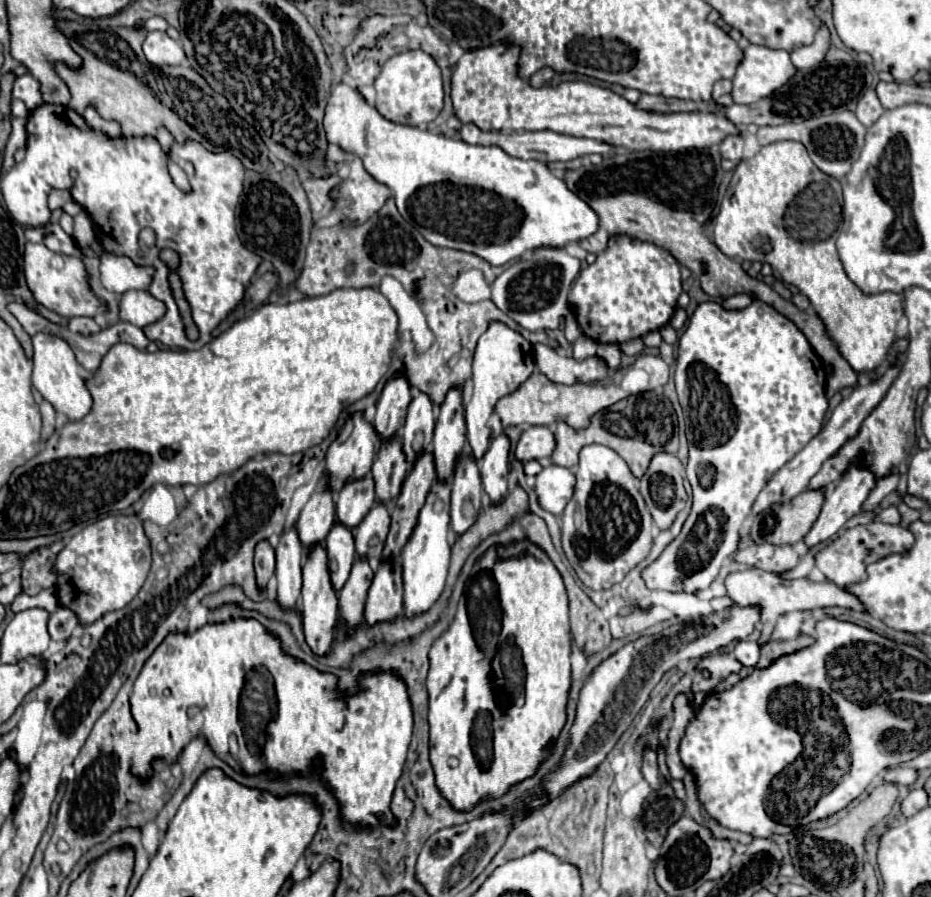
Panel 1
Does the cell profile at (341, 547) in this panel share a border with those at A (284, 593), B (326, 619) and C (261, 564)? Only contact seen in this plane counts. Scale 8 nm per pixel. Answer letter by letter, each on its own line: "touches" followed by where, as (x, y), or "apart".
A: apart
B: touches (328, 570)
C: apart

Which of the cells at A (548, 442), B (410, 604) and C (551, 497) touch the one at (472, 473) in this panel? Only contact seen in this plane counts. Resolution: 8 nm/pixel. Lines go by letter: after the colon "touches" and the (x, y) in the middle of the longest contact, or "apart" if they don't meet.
A: apart
B: touches (449, 504)
C: apart

